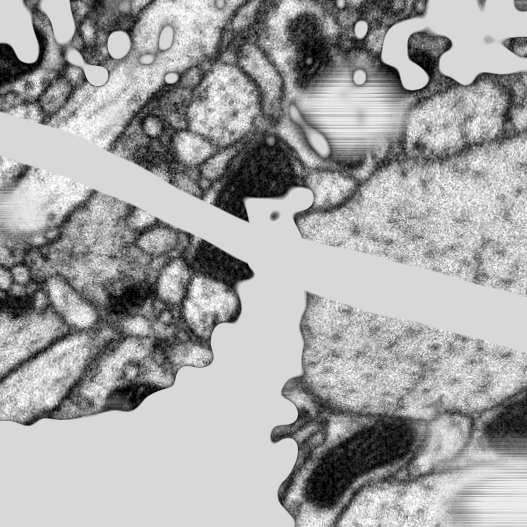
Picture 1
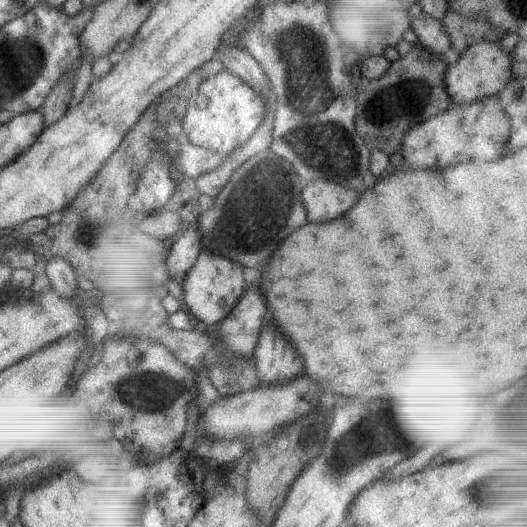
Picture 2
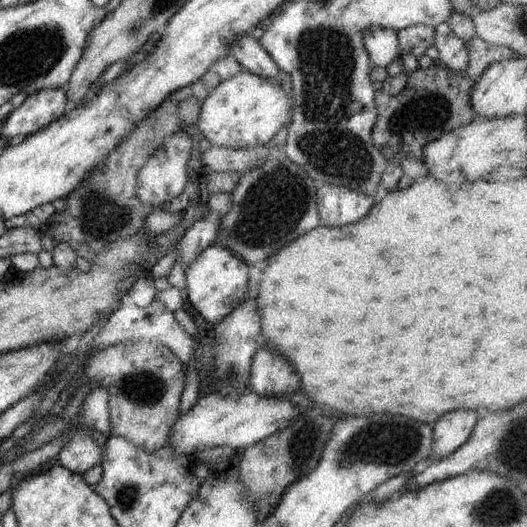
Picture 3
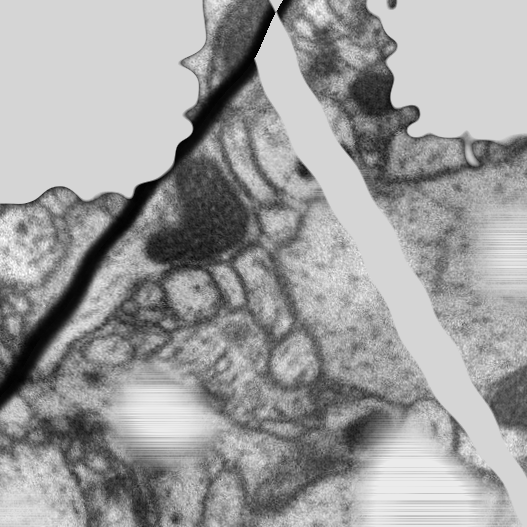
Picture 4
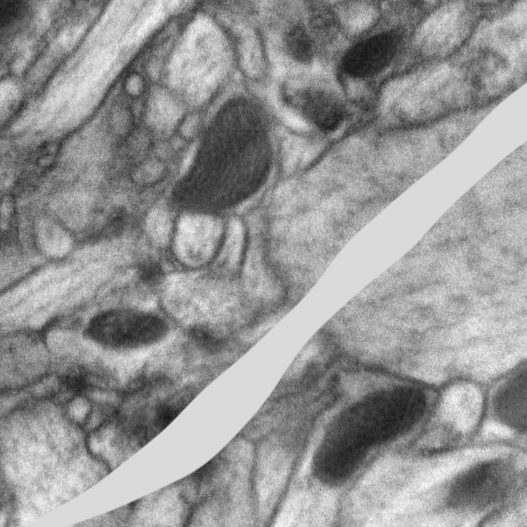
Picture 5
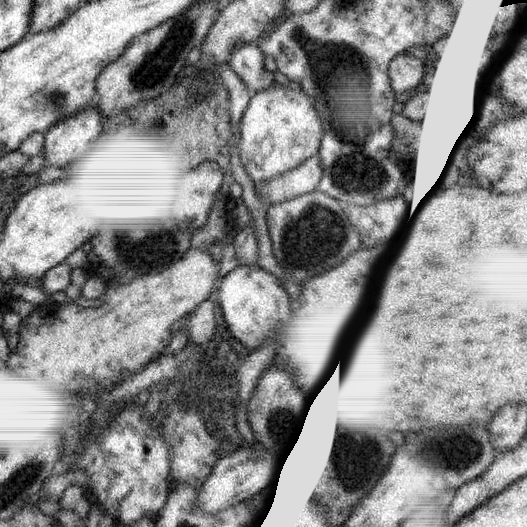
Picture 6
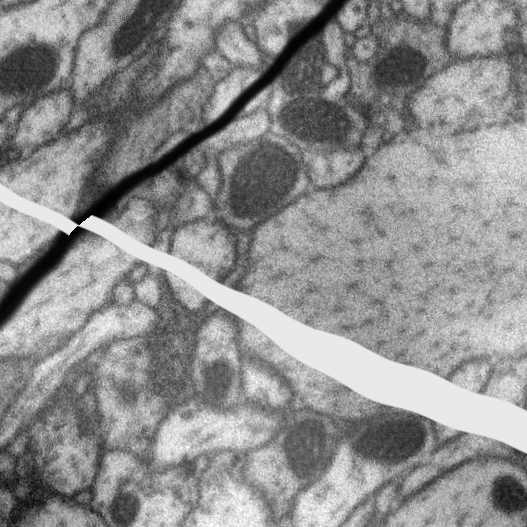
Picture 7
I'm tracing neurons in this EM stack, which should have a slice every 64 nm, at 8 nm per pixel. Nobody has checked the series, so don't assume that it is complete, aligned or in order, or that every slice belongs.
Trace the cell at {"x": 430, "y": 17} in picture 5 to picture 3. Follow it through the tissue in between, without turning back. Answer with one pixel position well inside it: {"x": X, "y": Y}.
{"x": 511, "y": 88}

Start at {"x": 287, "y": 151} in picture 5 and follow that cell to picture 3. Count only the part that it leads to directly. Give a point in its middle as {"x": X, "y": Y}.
{"x": 337, "y": 205}

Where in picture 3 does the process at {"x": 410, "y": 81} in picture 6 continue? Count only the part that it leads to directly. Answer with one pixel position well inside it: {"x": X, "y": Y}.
{"x": 382, "y": 45}

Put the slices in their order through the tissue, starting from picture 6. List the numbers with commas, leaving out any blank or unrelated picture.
6, 7, 3, 2, 1, 5, 4

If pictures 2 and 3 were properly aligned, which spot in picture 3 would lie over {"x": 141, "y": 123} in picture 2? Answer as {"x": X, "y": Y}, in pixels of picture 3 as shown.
{"x": 158, "y": 117}

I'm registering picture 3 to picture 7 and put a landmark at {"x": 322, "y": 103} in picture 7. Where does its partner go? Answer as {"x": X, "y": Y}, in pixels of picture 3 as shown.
{"x": 346, "y": 135}

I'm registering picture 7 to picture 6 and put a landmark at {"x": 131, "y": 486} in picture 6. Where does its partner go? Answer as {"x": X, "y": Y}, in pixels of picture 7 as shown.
{"x": 67, "y": 461}

